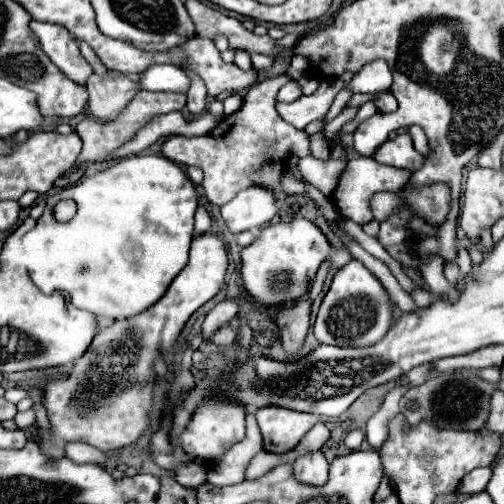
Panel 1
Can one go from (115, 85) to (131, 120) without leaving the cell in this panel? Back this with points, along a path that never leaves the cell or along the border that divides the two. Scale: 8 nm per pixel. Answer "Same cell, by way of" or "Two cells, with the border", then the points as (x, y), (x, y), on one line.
Two cells, with the border (110, 121), (119, 119), (119, 116), (122, 115), (124, 111), (126, 111), (128, 105), (135, 99), (135, 96), (139, 95), (140, 92)

